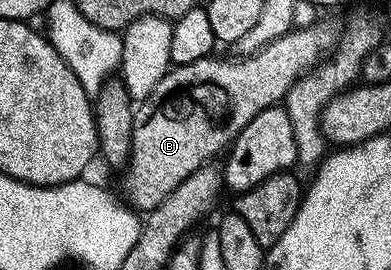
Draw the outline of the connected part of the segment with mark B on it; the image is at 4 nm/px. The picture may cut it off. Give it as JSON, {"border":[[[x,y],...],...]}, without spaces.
{"border":[[[309,25],[306,29],[294,27],[287,35],[275,39],[267,47],[254,51],[250,57],[224,61],[223,58],[217,57],[218,55],[210,55],[195,63],[173,65],[171,72],[159,83],[159,87],[155,87],[153,94],[146,97],[137,109],[141,121],[133,121],[133,138],[127,166],[128,204],[137,211],[159,208],[163,199],[167,199],[167,195],[171,195],[171,191],[175,191],[175,187],[179,187],[183,179],[199,171],[199,167],[217,159],[213,157],[220,158],[241,134],[243,127],[247,127],[247,123],[251,123],[251,119],[259,115],[259,111],[272,109],[278,103],[284,102],[287,91],[291,91],[294,83],[314,68],[326,53],[338,44],[338,41],[338,34],[336,32],[333,34],[327,25]]]}

